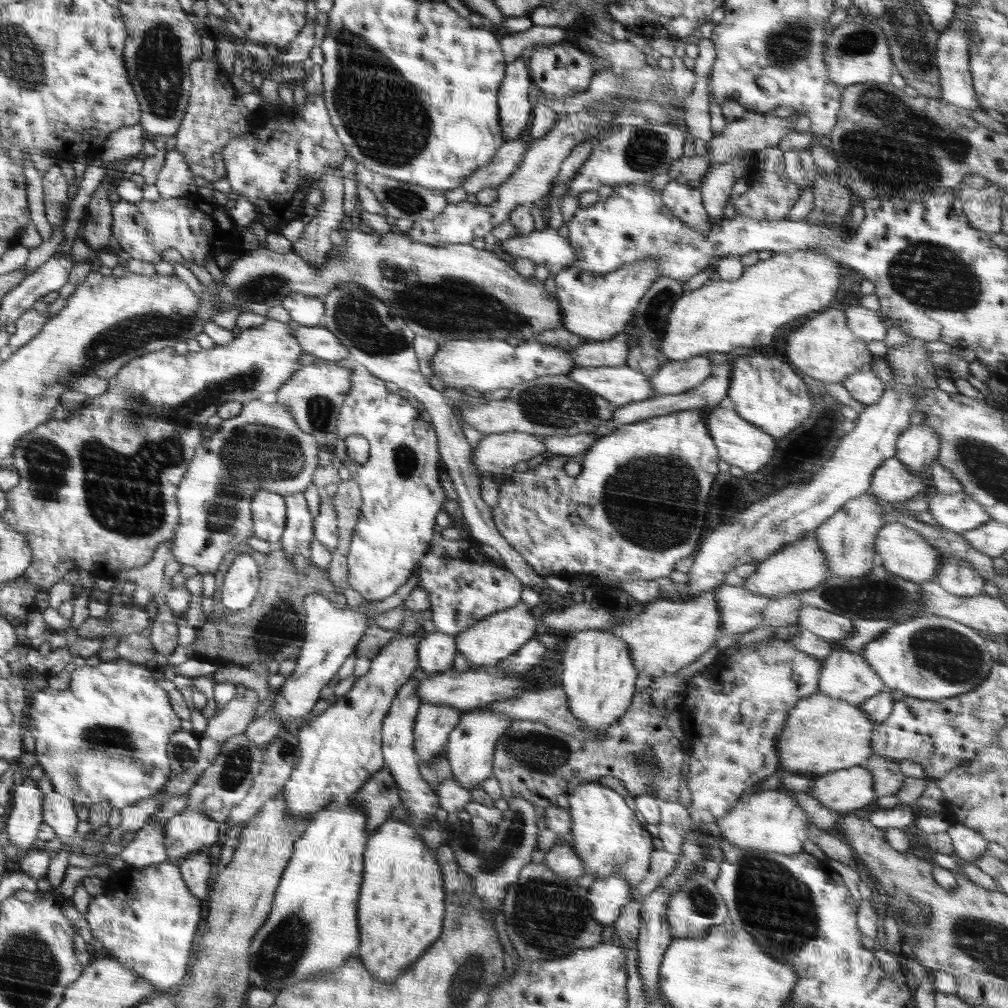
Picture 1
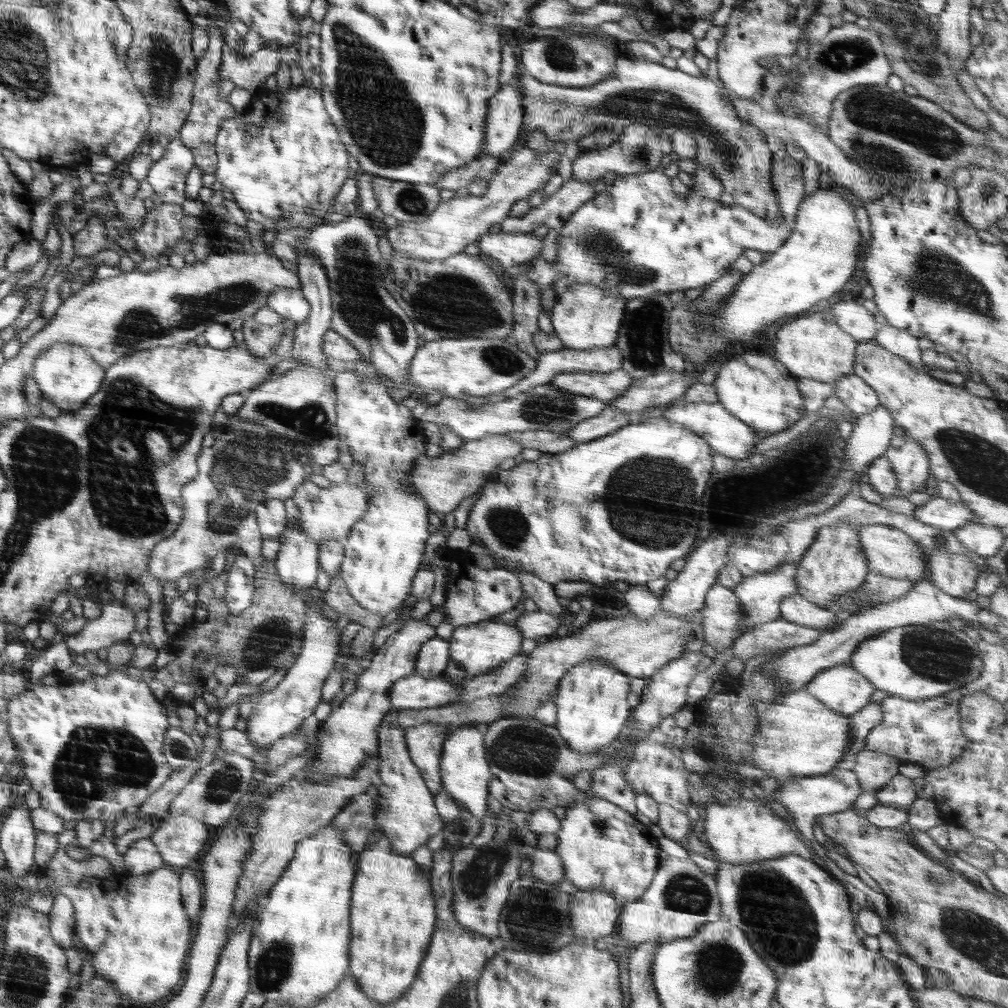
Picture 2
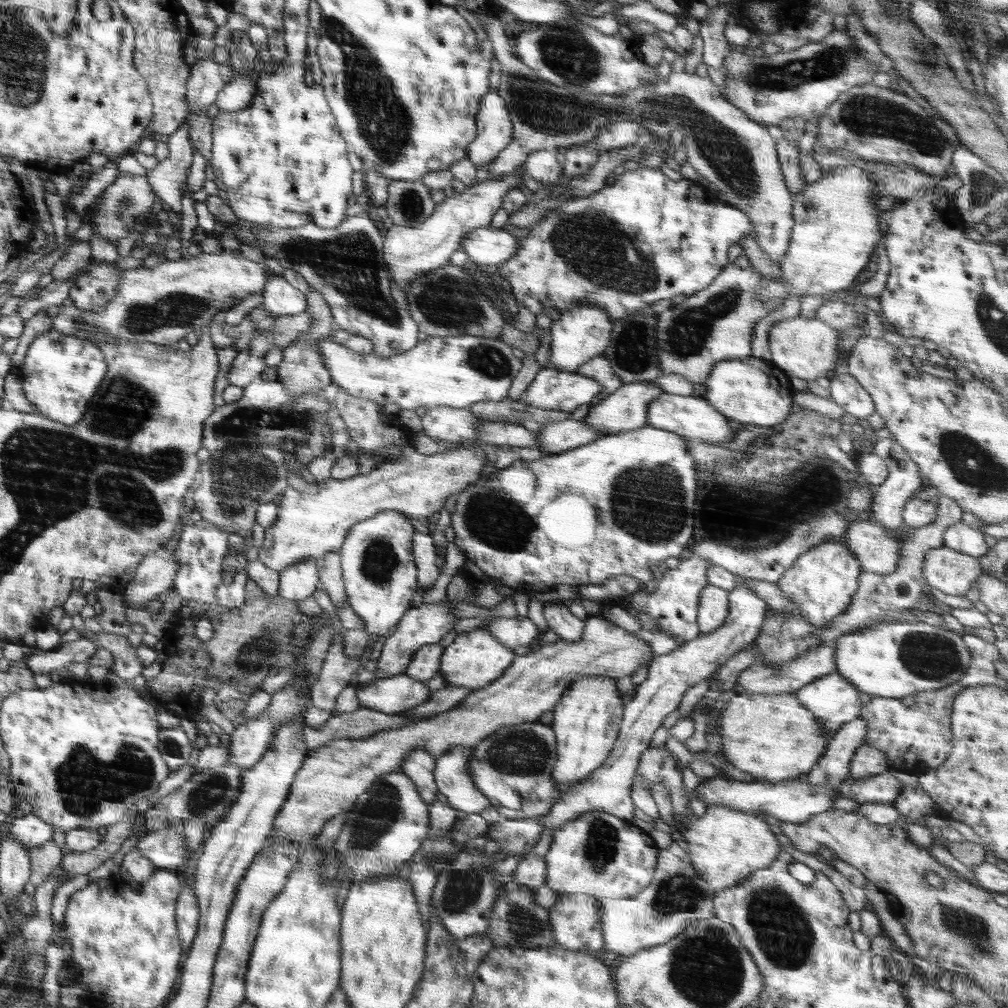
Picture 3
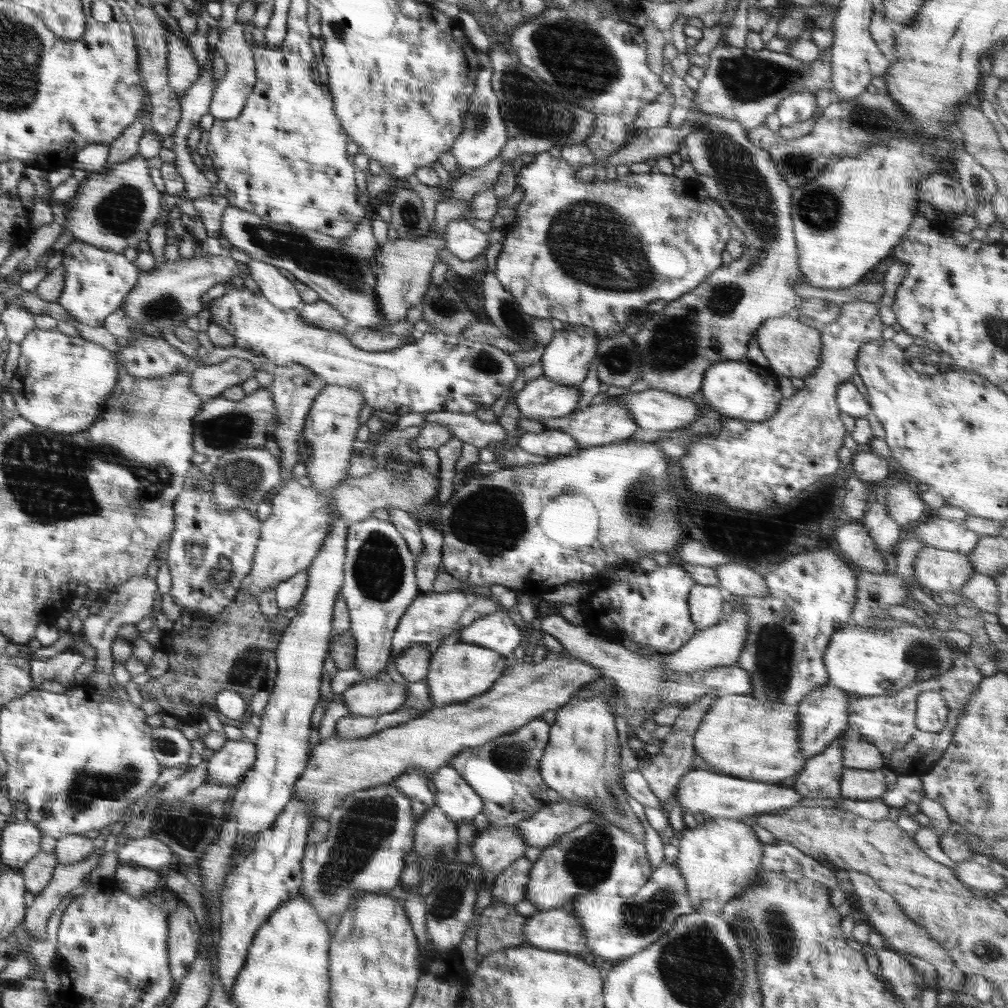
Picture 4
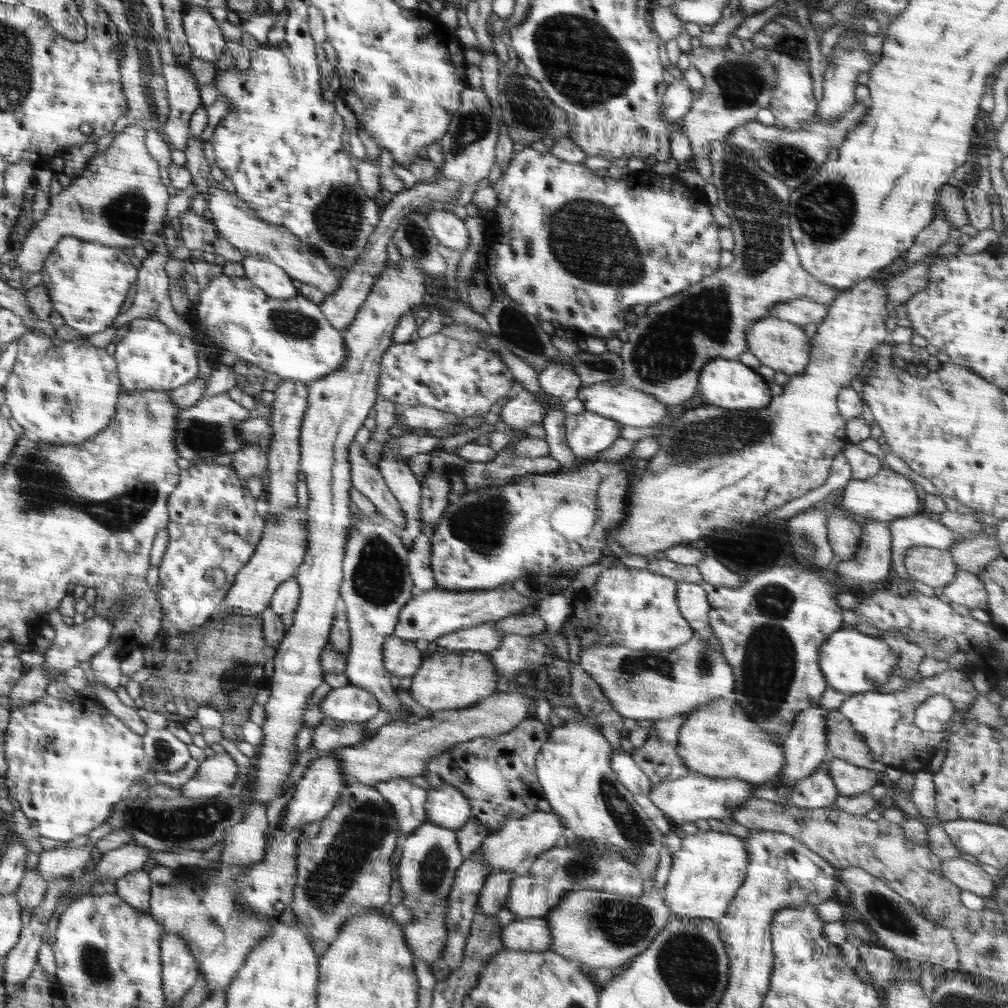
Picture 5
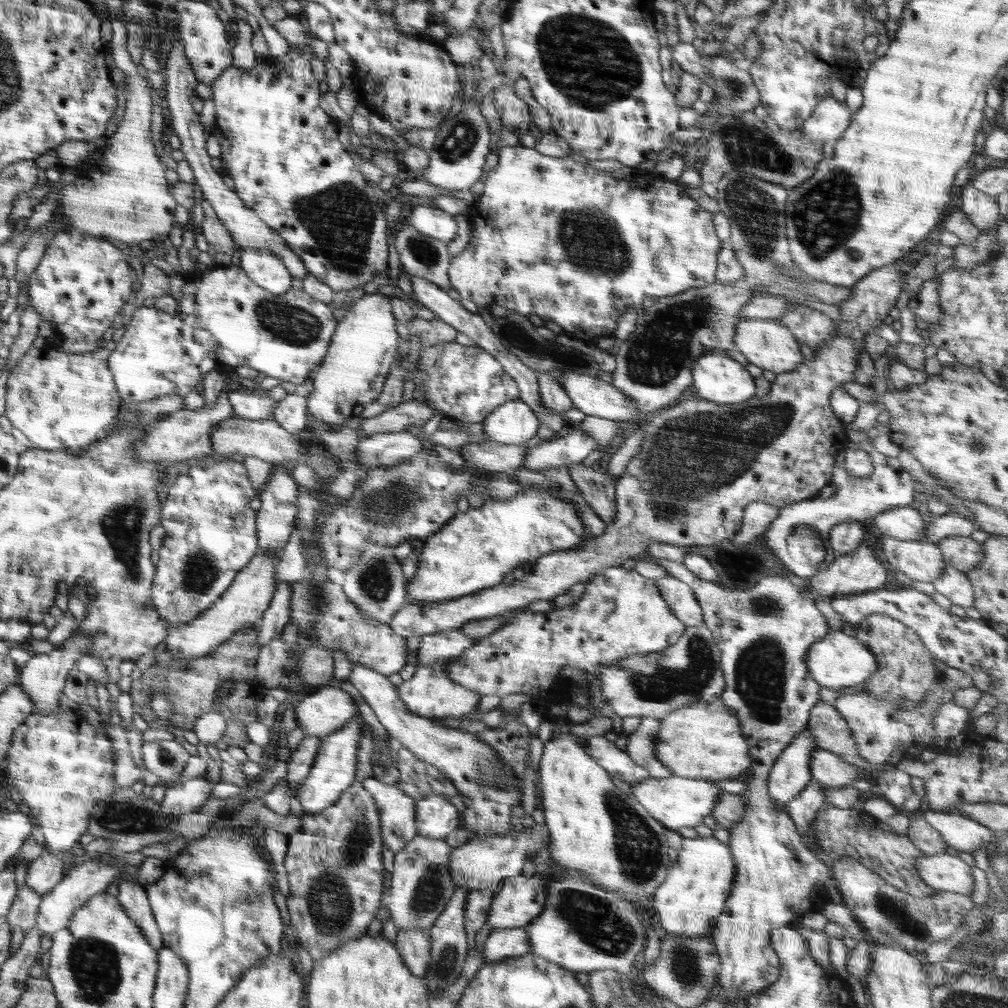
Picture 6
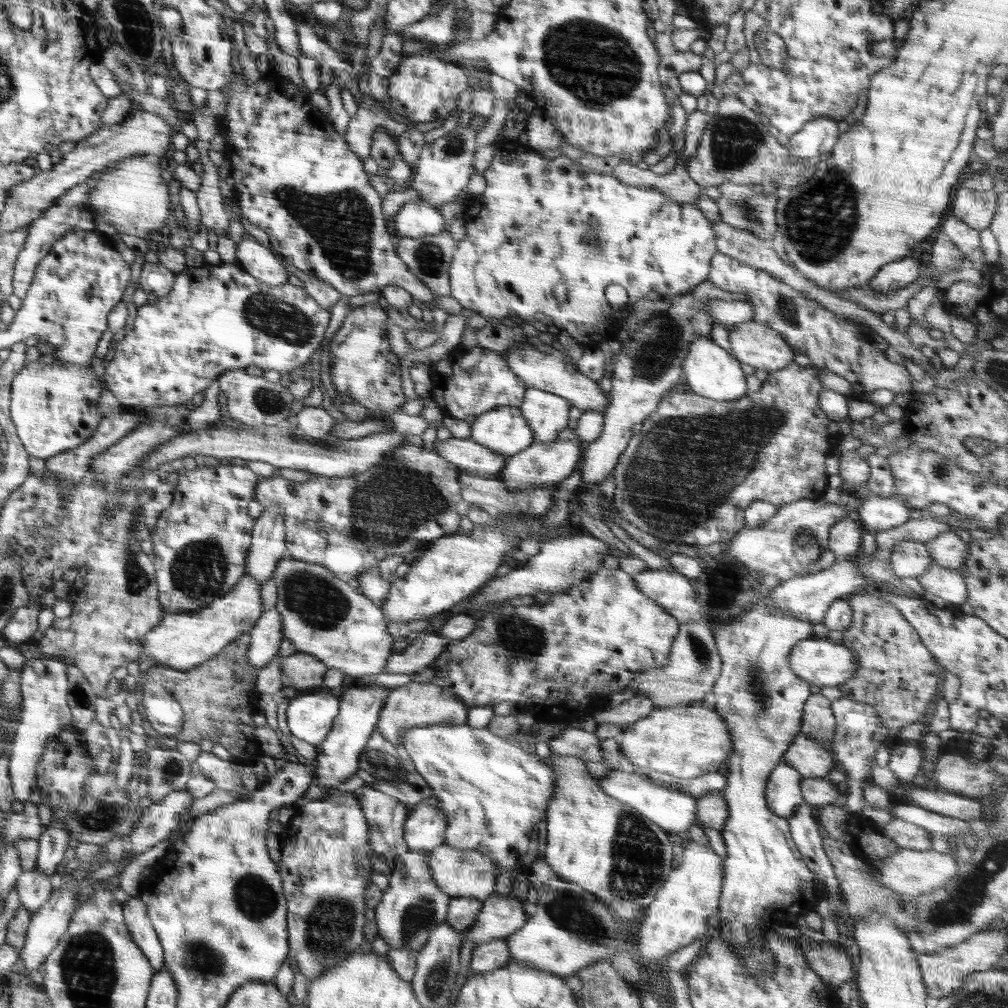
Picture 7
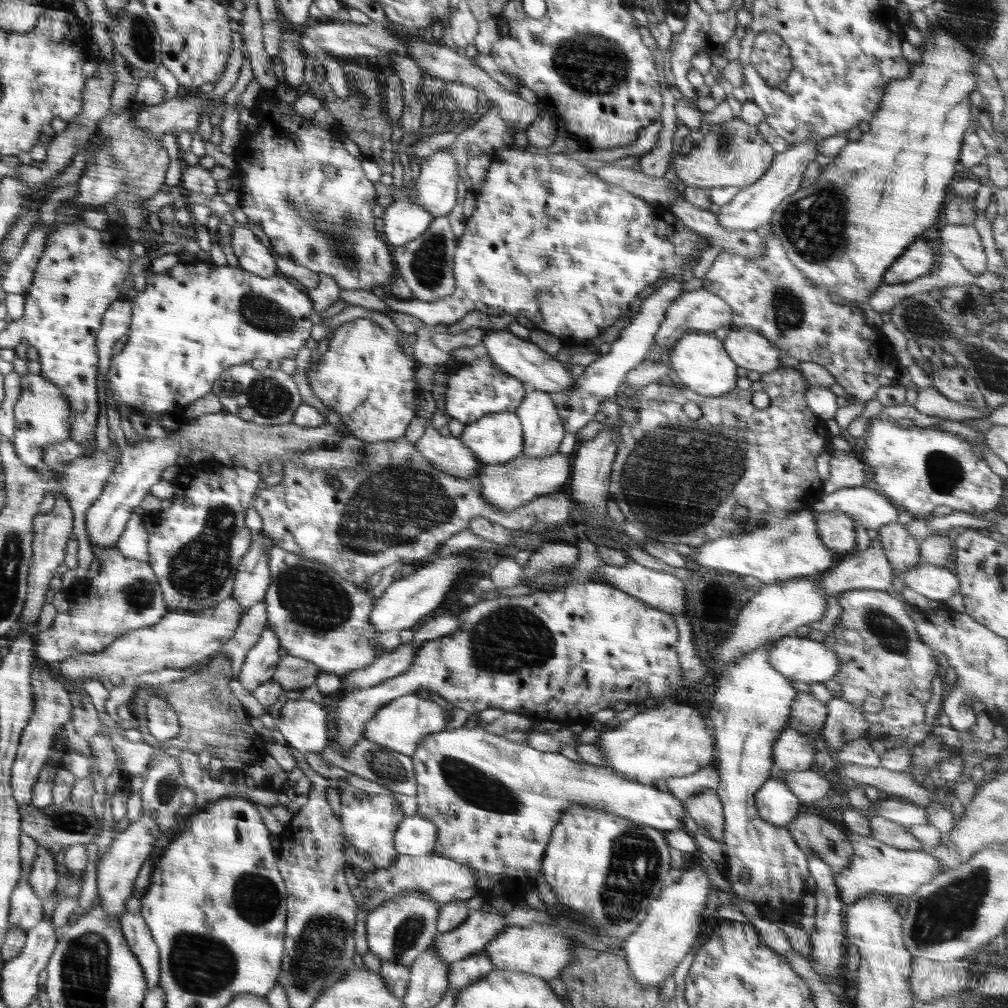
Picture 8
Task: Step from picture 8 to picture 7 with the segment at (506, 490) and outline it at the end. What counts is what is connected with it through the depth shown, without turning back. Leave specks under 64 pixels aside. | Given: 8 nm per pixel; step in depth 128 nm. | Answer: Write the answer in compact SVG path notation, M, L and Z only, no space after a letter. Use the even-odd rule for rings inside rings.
M560 440L554 442L534 442L519 454L508 457L505 467L500 469L499 478L507 488L540 488L552 484L559 484L566 480L578 464L581 462L585 451L585 443L582 441Z

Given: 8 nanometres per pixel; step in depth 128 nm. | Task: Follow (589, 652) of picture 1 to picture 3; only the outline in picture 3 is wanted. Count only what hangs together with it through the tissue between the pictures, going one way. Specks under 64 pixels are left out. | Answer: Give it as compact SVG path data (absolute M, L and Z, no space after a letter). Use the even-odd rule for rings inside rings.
M582 677L570 685L570 689L562 694L553 709L553 723L550 725L552 734L556 739L557 761L551 770L551 779L556 784L568 784L570 788L578 785L582 780L588 778L608 758L616 738L618 738L620 724L623 718L625 705L624 696L616 687L616 679L613 677Z

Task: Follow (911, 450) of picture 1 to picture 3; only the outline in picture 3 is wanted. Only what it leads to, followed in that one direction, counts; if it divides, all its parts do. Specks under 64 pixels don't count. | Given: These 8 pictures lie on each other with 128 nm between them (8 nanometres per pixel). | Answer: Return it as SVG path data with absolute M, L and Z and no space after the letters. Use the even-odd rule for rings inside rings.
M882 438L882 440L876 440L873 446L872 452L876 453L884 462L886 462L886 467L888 468L888 476L886 477L886 480L881 484L878 485L873 493L873 497L871 500L871 506L869 509L869 520L872 521L872 523L881 524L888 532L892 532L893 530L896 530L896 528L900 527L901 524L903 524L903 516L902 511L904 508L904 505L915 496L915 493L922 489L922 477L921 472L918 471L918 467L916 467L916 463L910 459L909 454L902 448L901 444L898 444L894 438Z

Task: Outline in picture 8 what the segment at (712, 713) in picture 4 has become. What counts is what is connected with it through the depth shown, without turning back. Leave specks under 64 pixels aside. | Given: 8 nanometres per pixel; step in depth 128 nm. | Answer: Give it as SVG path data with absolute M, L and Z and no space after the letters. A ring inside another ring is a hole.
M676 702L674 706L668 706L668 703L665 703L647 707L646 710L636 714L635 718L630 718L624 724L607 726L606 730L598 736L595 744L610 769L623 774L630 780L638 780L644 785L656 786L658 780L671 776L686 776L712 764L712 760L716 759L713 735L712 728L707 725L698 710Z

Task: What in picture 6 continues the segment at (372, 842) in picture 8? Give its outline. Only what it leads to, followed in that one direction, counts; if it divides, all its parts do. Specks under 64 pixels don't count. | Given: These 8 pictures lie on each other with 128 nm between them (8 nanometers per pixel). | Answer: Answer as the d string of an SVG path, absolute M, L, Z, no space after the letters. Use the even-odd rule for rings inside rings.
M374 776L364 779L362 785L374 797L379 810L383 845L396 855L417 835L416 801L398 787L378 782Z

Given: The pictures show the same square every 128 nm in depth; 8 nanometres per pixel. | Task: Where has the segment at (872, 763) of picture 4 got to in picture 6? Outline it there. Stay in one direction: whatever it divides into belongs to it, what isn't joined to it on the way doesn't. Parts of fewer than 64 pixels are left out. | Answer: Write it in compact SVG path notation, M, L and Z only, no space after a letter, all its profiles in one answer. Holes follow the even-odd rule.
M816 702L809 716L807 728L810 735L813 735L817 748L837 754L844 762L860 767L867 775L870 772L878 772L875 766L860 758L848 723L834 709L832 703Z

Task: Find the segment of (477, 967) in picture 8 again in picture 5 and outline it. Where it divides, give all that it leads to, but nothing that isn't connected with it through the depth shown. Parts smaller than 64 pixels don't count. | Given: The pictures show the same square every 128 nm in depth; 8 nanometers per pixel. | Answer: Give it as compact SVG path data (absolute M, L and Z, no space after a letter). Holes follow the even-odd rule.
M538 916L512 921L502 930L503 948L526 952L548 951L552 931L547 917Z

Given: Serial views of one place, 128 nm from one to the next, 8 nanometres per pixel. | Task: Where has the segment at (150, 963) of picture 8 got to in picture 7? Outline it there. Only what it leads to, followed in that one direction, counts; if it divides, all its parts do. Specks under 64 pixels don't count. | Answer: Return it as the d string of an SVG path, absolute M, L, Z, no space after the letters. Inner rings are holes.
M132 896L125 903L126 922L130 922L130 930L134 930L134 938L142 942L142 950L150 954L150 963L152 963L154 974L157 974L164 966L163 948L149 918L147 906L138 896Z

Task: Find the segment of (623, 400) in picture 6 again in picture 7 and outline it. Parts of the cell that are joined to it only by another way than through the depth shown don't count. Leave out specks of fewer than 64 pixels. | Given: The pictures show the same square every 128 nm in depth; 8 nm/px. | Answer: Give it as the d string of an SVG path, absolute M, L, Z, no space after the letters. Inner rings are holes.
M522 345L512 349L505 357L509 369L523 380L528 387L537 388L544 392L551 392L556 396L565 398L572 406L582 411L605 411L609 407L609 396L600 389L598 381L590 379L580 373L575 365L567 363L561 357L546 354L538 351L534 347Z

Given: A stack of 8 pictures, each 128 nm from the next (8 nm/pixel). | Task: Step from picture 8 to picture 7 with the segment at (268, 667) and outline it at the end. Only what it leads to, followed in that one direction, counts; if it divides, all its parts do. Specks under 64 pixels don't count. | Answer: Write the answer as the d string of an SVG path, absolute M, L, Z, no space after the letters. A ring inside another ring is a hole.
M275 608L264 611L251 628L250 636L248 663L258 671L279 654L283 639L280 613Z

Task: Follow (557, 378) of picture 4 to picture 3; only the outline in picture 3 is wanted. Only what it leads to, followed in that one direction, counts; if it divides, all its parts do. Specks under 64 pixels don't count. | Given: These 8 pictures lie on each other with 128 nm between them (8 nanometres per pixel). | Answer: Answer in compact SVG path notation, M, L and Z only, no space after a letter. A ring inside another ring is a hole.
M584 300L584 303L578 304L578 307L564 311L560 319L553 322L551 326L549 350L551 363L549 366L562 372L576 373L579 366L606 351L612 341L610 335L614 323L606 315L606 311L602 311L602 307L598 307L598 303L586 303L586 300Z

